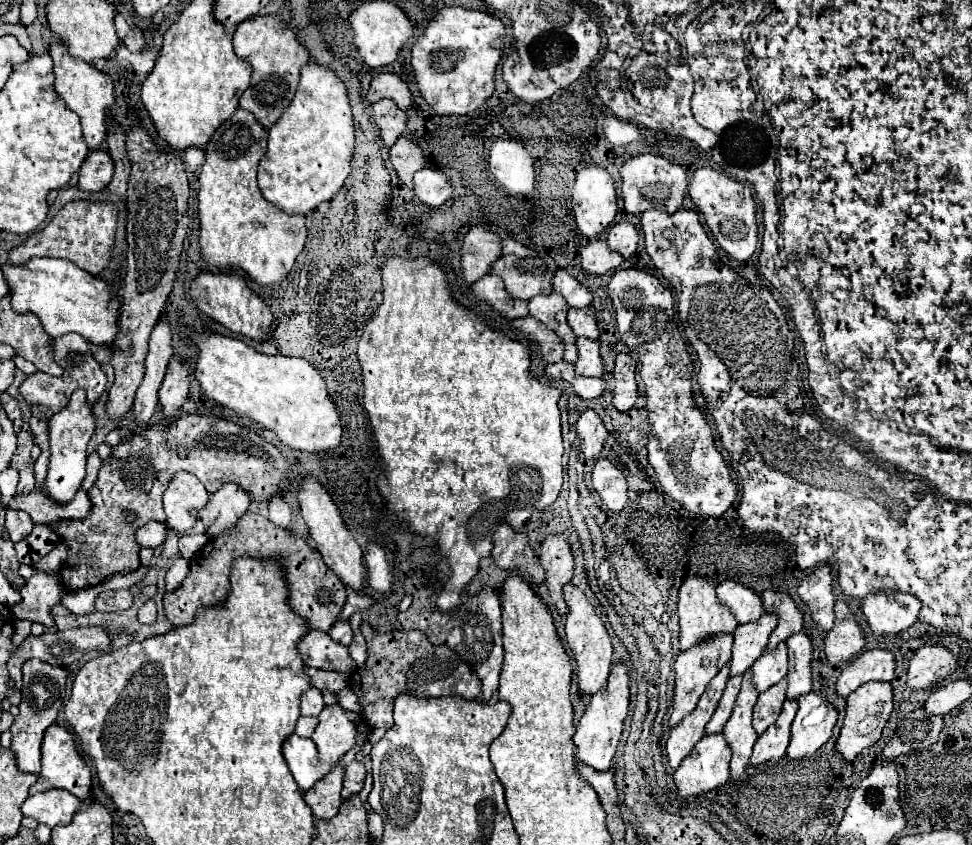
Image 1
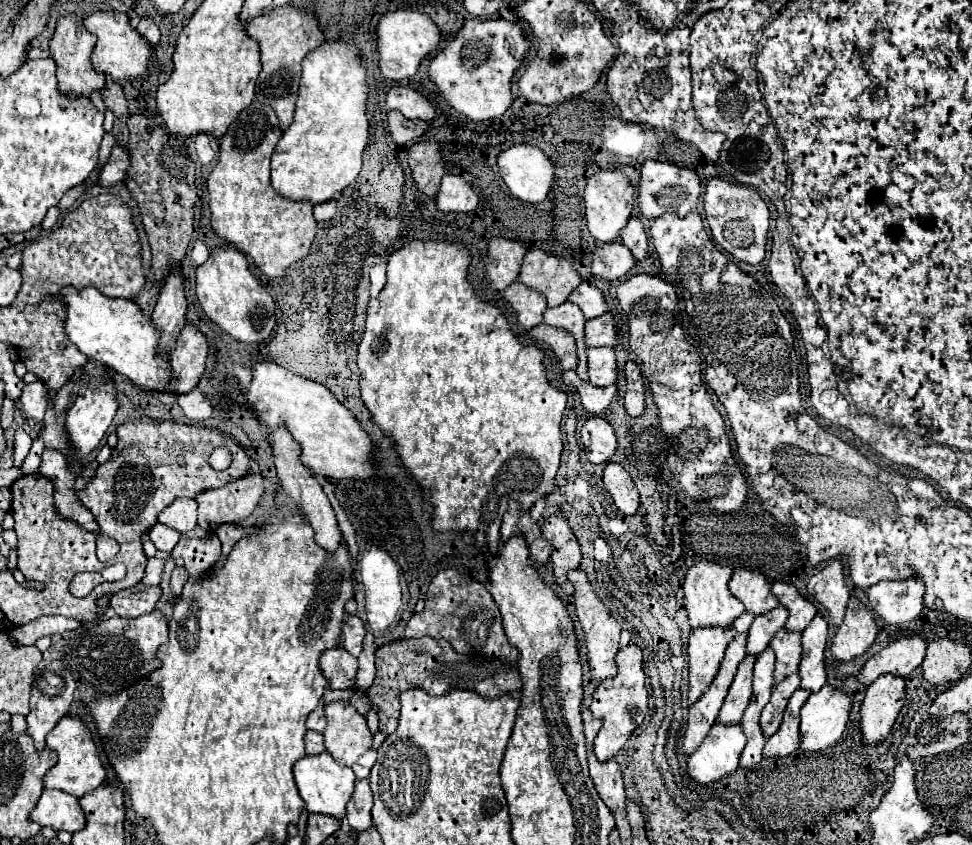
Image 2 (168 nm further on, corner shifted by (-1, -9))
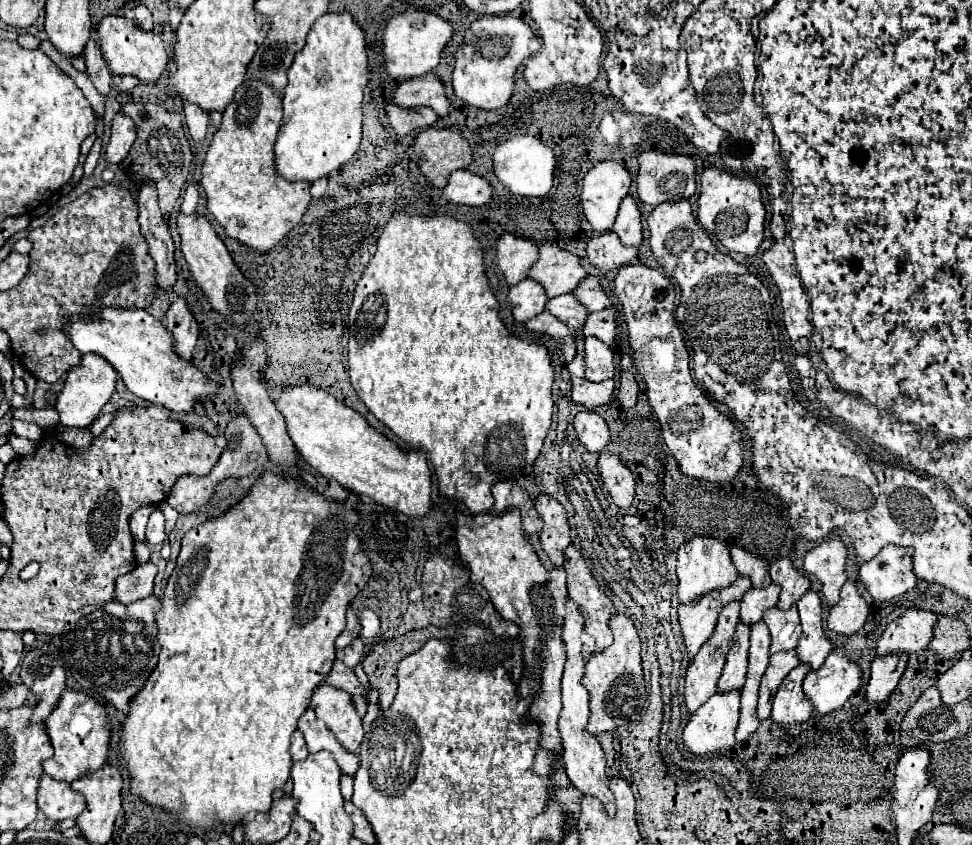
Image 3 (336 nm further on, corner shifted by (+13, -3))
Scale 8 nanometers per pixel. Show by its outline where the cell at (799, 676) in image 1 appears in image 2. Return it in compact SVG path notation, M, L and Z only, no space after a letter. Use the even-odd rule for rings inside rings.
M817 613L803 631L803 659L799 665L801 687L819 691L825 685L825 645L829 635L829 623L823 613Z

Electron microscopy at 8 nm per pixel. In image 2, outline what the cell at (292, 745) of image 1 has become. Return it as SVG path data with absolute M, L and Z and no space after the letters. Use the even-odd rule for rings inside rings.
M325 751L319 757L307 755L307 757L299 759L299 763L295 763L293 771L295 771L295 783L299 789L299 795L305 801L305 807L309 813L331 815L335 819L345 817L345 807L353 795L353 785L355 785L355 773L351 767L341 765L337 759L333 759Z

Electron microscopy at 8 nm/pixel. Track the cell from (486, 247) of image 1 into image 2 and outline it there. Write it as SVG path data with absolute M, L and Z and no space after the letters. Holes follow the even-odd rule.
M493 237L489 241L489 259L487 259L487 275L489 285L497 291L503 291L511 283L519 279L523 257L529 249L517 241Z

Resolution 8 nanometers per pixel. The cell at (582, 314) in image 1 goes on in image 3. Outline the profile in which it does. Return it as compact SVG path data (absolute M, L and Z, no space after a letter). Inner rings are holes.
M607 307L603 311L597 311L597 313L589 313L589 319L585 321L583 325L583 335L589 337L597 337L601 339L603 343L611 345L613 343L613 337L615 337L615 311L613 307Z

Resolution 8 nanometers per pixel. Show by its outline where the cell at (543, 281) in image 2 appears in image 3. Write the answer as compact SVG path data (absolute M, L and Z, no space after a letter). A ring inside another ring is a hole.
M553 243L539 245L539 259L527 273L529 279L543 285L549 299L571 293L585 275L587 273L581 267L581 259Z

